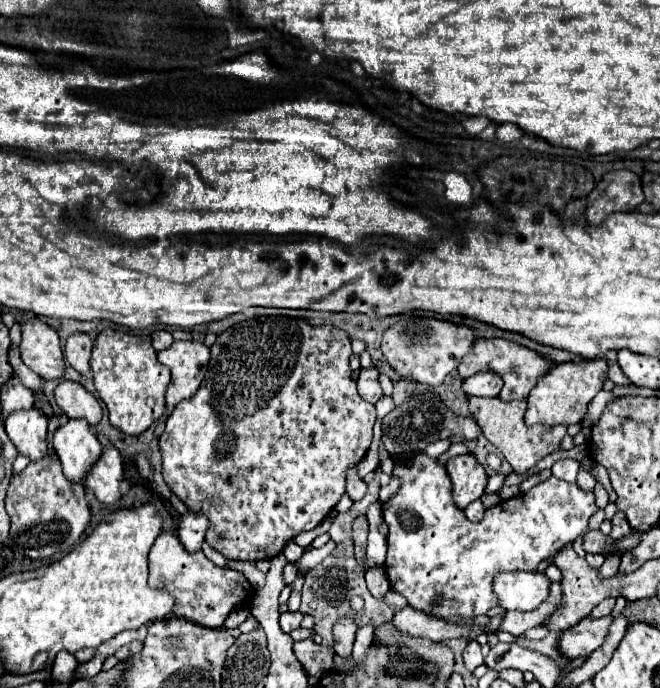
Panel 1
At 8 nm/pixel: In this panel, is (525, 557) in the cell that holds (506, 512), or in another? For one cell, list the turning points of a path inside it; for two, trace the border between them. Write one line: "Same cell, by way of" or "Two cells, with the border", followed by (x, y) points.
Same cell, by way of (513, 535)

